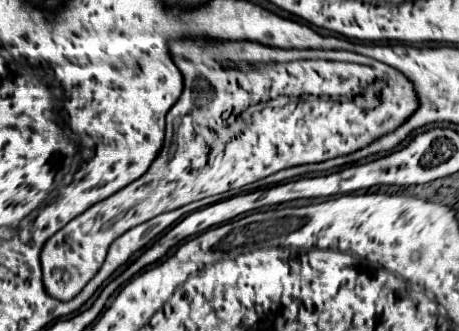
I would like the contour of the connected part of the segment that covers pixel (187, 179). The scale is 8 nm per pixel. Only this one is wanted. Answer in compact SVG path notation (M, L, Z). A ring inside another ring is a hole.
M185 40L185 42L179 42L179 44L171 44L171 54L173 54L173 60L175 60L175 64L179 66L183 78L185 78L185 88L183 88L181 98L175 102L175 106L167 112L165 142L163 142L161 152L157 154L157 158L153 160L153 164L149 166L149 170L147 170L141 178L133 180L131 184L127 184L127 186L121 188L119 192L111 194L109 198L105 198L105 200L101 200L101 202L89 206L83 214L75 216L75 218L73 218L71 222L67 222L59 232L55 232L55 234L45 242L45 246L43 246L43 250L41 250L43 284L45 284L47 292L49 292L49 296L53 296L53 298L57 298L57 300L71 300L77 292L81 292L81 288L83 288L83 286L97 274L97 270L101 268L101 264L103 264L103 260L105 260L105 252L107 252L109 244L111 244L117 236L121 236L121 232L127 232L129 228L133 228L133 226L137 226L137 224L143 224L143 222L147 222L149 218L153 218L153 216L157 216L157 214L163 214L163 212L181 208L181 206L185 206L185 204L189 204L189 202L195 202L195 200L201 200L201 198L207 198L207 196L215 196L215 194L223 194L223 192L227 192L227 190L240 189L241 186L245 186L245 184L251 184L251 182L255 182L255 180L261 180L261 178L265 178L265 176L269 176L269 174L273 174L273 172L279 172L279 170L283 170L283 168L297 166L297 164L307 164L307 162L321 162L321 160L327 160L327 158L335 158L335 156L351 154L351 152L355 152L355 150L367 146L369 142L373 142L375 136L381 136L381 134L391 132L393 128L397 128L397 124L401 124L401 120L405 120L405 116L409 116L409 112L413 112L413 110L417 108L415 92L413 92L413 88L411 88L411 84L409 84L407 80L397 80L397 82L399 82L399 84L397 84L397 92L375 92L375 100L353 100L353 98L341 98L341 100L337 100L337 98L331 98L331 96L353 96L353 92L361 92L361 88L367 86L369 82L373 82L373 80L377 78L377 74L373 72L373 68L359 66L359 64L327 62L327 60L323 60L325 50L275 50L275 48L259 46L259 44L253 44L253 42L227 42L227 44L223 44L223 46L219 44L219 48L215 46L215 50L211 50L211 44L203 44L201 40L191 40L191 42ZM225 68L231 68L233 74L223 76L223 70L225 70ZM207 70L213 70L211 76L205 76ZM285 96L303 96L303 98L289 98L289 102L283 104L283 106L277 106L277 108L263 108L263 110L259 110L259 112L253 112L253 114L251 114L251 124L249 124L247 128L243 128L237 136L233 136L233 138L225 144L223 150L213 150L213 148L203 140L203 136L199 136L199 134L195 132L195 126L193 126L193 124L199 124L201 127L213 130L218 129L233 123L238 113L248 110L249 107L255 106L259 102L276 97L285 98Z

